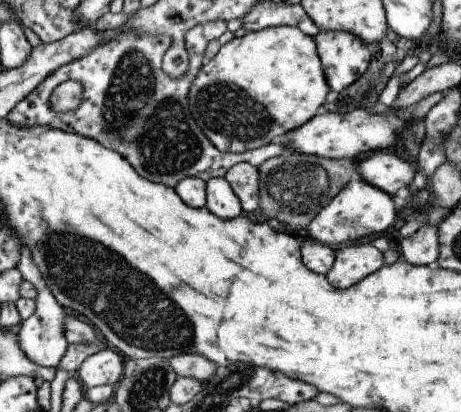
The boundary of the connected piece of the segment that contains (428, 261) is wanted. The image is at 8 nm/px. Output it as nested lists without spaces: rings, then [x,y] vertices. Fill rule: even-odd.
[[[424,223],[400,242],[399,256],[413,265],[435,265],[438,256],[437,226]]]

